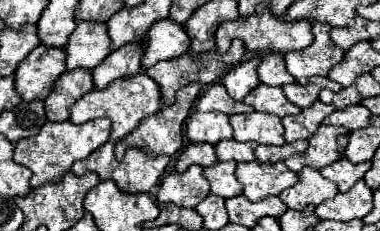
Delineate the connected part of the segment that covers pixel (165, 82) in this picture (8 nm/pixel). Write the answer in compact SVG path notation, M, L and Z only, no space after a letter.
M232 40L228 52L224 52L224 54L220 54L220 52L216 52L216 50L202 52L202 54L190 54L190 52L188 52L188 54L182 54L182 56L178 56L178 58L172 58L172 60L166 60L166 62L160 62L160 64L154 64L152 68L146 70L146 74L158 82L158 86L160 86L160 90L162 90L162 102L164 102L166 106L170 106L170 104L174 102L176 90L182 88L182 86L186 86L186 84L190 84L190 82L200 82L200 84L204 84L204 86L206 86L206 84L220 82L220 80L224 78L224 74L228 72L226 68L236 66L236 64L242 60L244 52L246 52L246 50L244 50L242 40Z

